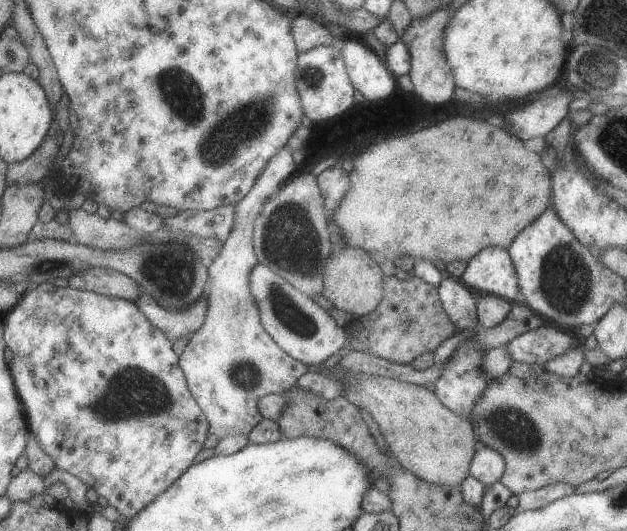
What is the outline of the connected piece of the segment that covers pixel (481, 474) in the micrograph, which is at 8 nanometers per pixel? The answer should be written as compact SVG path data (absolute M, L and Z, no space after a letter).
M486 445L474 451L469 462L469 473L484 487L498 481L504 469L505 462L502 456Z

